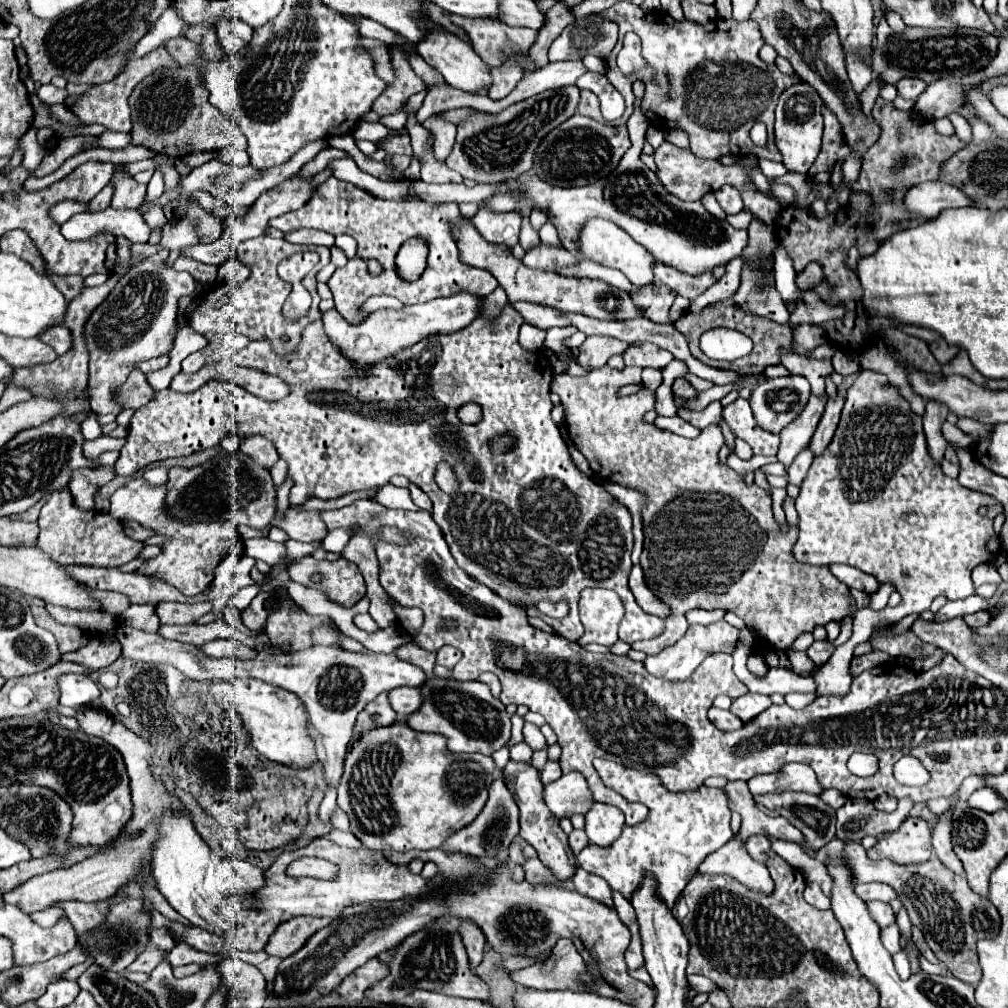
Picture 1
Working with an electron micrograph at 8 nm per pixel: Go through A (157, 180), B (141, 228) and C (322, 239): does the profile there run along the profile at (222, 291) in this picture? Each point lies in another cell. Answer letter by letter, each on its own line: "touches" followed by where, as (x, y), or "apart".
A: apart
B: apart
C: touches (306, 244)

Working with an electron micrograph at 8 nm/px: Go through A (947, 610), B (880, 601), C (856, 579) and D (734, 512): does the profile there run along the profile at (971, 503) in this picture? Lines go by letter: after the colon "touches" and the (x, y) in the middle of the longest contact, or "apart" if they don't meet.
A: touches (961, 598)
B: touches (889, 584)
C: touches (857, 569)
D: touches (801, 562)

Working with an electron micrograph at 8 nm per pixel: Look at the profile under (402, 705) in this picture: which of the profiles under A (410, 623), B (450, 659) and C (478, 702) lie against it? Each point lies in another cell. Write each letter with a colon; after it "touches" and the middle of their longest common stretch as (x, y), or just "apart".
A: apart
B: apart
C: touches (418, 707)

